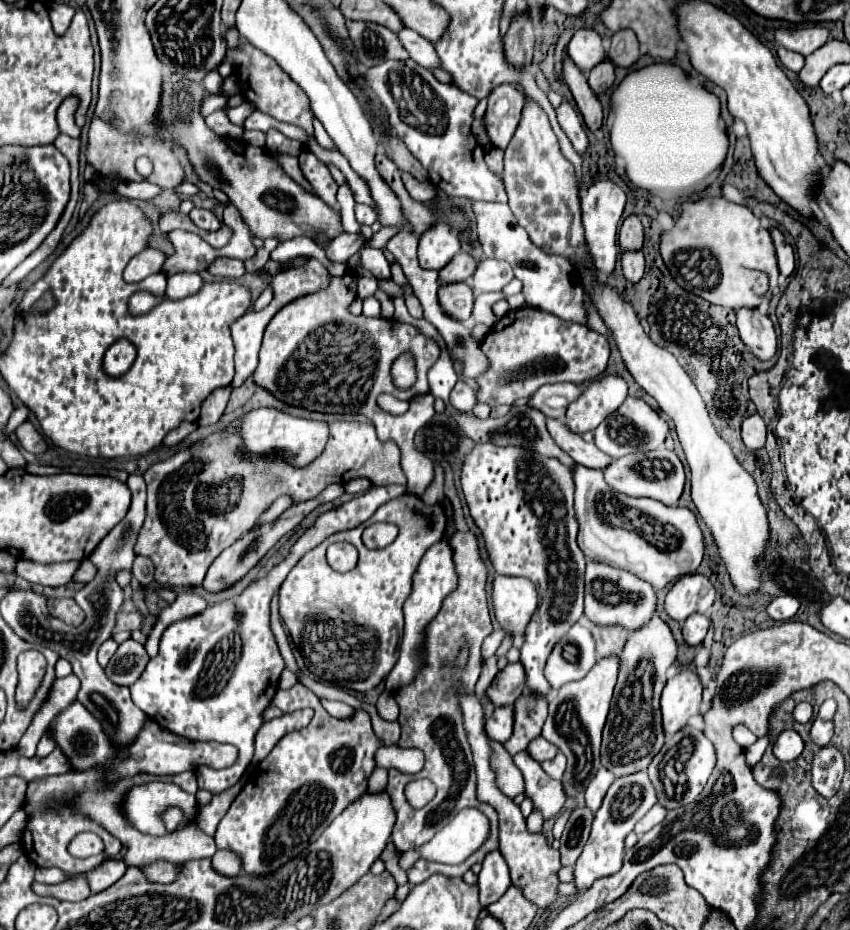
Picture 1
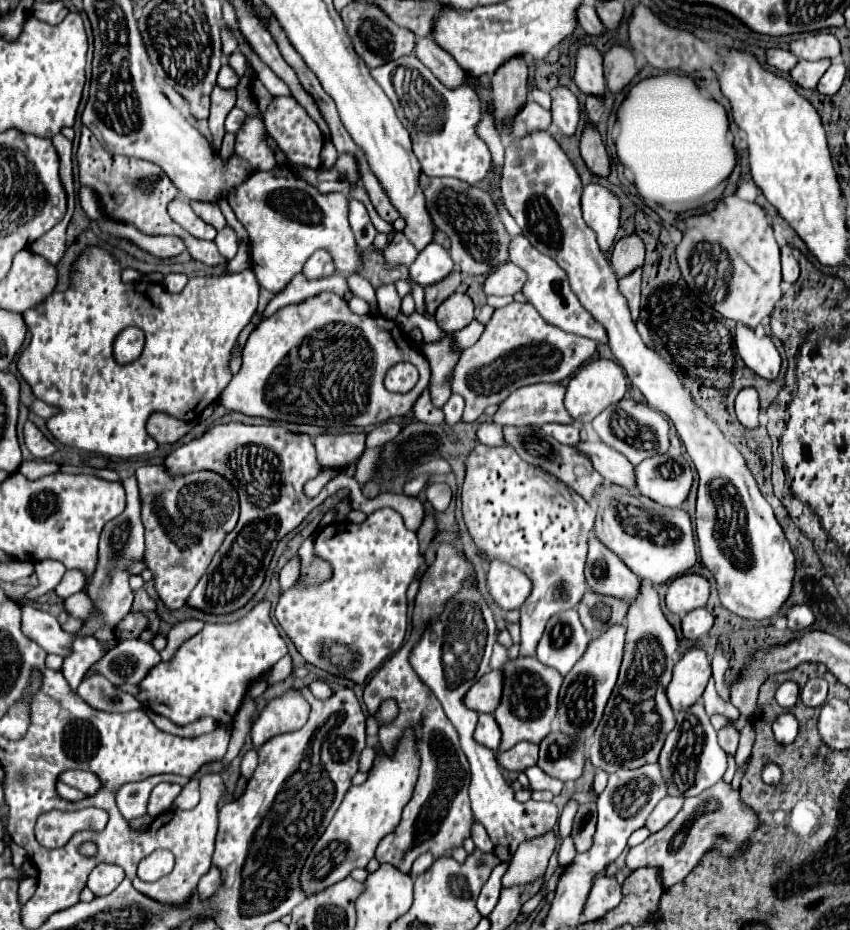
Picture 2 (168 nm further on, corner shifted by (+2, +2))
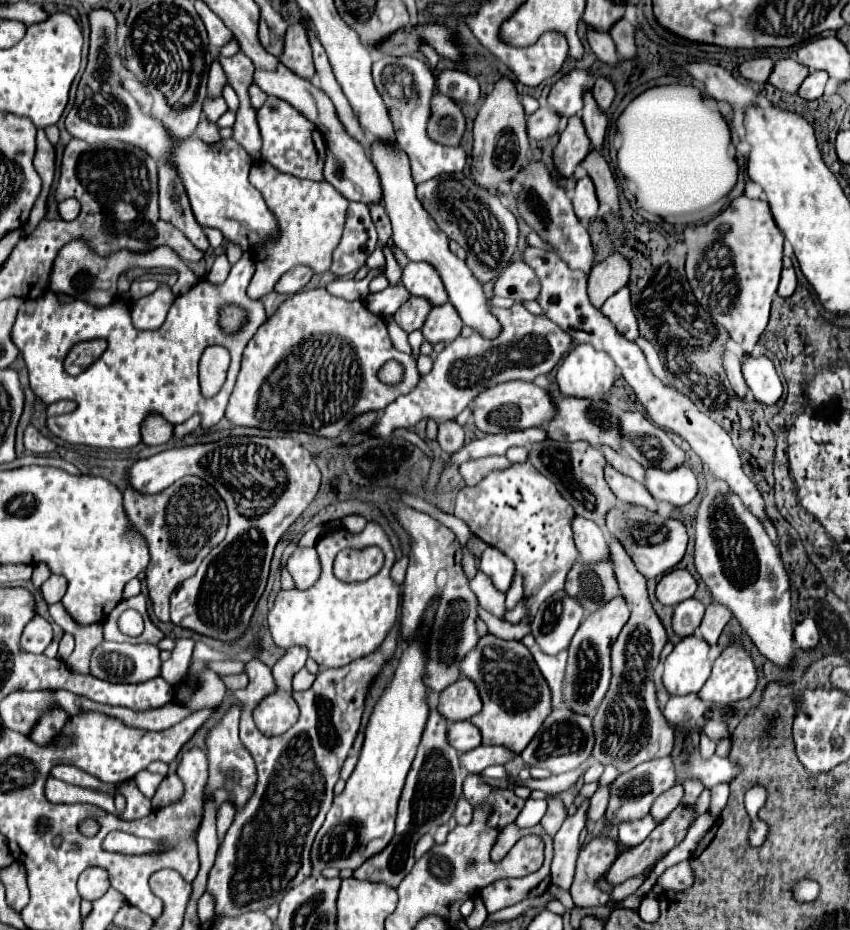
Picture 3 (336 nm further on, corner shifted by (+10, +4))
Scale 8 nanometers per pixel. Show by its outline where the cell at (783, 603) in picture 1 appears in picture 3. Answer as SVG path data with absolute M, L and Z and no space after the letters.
M810 617L804 619L802 623L796 625L794 629L794 647L796 649L804 649L810 651L820 643L820 633L816 627L816 621L812 621Z

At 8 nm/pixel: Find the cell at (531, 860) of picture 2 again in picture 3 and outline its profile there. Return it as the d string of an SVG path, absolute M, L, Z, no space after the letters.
M546 797L546 803L548 803L548 811L546 815L542 817L540 825L548 831L548 835L556 835L556 831L560 829L560 825L564 823L564 819L568 817L568 811L564 807L564 801L560 797Z

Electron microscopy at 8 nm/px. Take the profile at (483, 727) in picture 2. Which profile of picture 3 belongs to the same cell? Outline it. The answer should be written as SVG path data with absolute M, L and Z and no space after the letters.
M470 721L448 723L448 743L458 751L466 753L480 745L480 733Z

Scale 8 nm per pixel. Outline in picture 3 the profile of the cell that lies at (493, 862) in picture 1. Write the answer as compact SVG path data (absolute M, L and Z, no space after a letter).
M460 797L458 803L456 803L456 811L454 811L454 817L458 821L458 825L468 825L468 821L472 821L472 805Z

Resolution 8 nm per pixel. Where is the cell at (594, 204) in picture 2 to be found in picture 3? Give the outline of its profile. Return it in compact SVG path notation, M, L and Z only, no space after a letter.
M580 175L578 183L576 183L576 191L574 191L574 213L584 219L584 221L592 221L598 215L598 199L594 193L594 183L588 175Z

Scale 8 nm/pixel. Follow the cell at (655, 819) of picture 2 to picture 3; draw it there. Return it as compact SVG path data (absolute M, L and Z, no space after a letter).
M674 785L672 789L668 789L666 793L662 793L662 795L654 801L650 813L652 813L654 817L668 817L668 815L678 807L678 803L682 801L682 795L684 795L682 785Z

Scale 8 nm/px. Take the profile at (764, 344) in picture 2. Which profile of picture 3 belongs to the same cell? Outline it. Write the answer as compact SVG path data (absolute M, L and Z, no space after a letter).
M742 357L742 373L758 403L776 405L780 401L782 381L768 357Z

